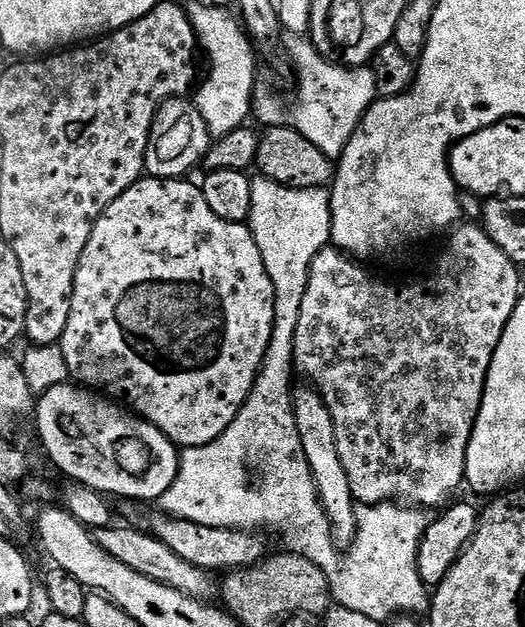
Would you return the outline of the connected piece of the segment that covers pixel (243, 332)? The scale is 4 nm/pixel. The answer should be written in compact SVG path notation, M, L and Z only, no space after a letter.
M146 176L127 188L96 220L92 236L88 236L84 256L80 256L78 261L68 312L68 328L64 328L60 345L64 360L68 360L68 372L75 383L101 392L105 397L129 408L137 417L152 422L156 428L163 430L174 441L175 446L185 448L203 446L216 440L225 432L228 424L232 424L252 392L264 356L268 352L268 344L272 340L273 327L272 280L268 276L268 268L264 268L264 256L260 256L260 248L256 248L256 240L249 225L220 220L220 216L216 216L216 212L208 208L208 200L204 200L201 185L194 183L193 186L190 180L181 178Z

